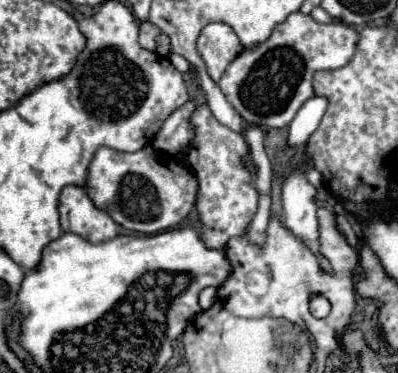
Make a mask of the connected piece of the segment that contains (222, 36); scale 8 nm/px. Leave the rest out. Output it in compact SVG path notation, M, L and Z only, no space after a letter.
M209 22L197 38L197 52L207 66L207 74L219 82L225 68L243 50L237 34L225 22Z

